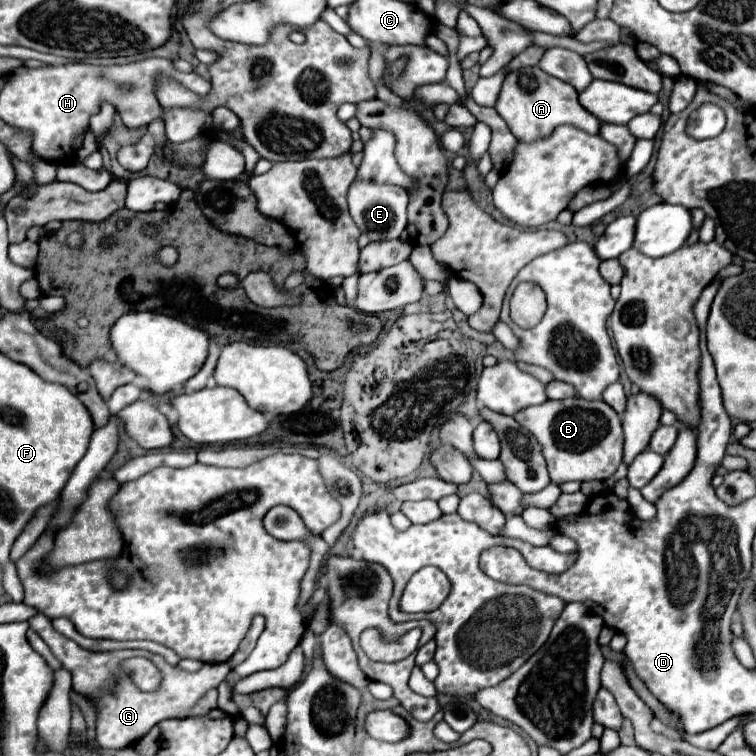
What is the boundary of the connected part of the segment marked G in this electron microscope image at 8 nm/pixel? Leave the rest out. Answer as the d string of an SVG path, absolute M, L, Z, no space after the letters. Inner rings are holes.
M37 614L29 620L29 626L47 642L55 658L73 674L73 690L91 700L97 712L97 742L103 748L125 748L131 742L137 742L143 734L151 730L157 722L163 718L185 718L185 714L201 700L203 694L207 694L211 688L217 688L225 676L229 674L229 666L223 664L205 664L199 672L191 674L181 670L179 666L167 664L159 654L151 654L147 650L115 650L115 652L91 652L81 648L71 638L65 638L59 634L51 620L43 614ZM133 656L145 656L149 658L161 672L163 672L163 684L157 692L141 692L127 672L121 670L121 662Z

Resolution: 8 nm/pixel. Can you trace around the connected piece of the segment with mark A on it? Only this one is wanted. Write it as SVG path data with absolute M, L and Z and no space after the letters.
M531 66L507 74L495 108L517 140L545 138L549 132L553 132L553 128L561 124L573 124L589 134L597 134L601 122L591 112L581 108L577 96L579 94L571 84L545 74L539 66Z

